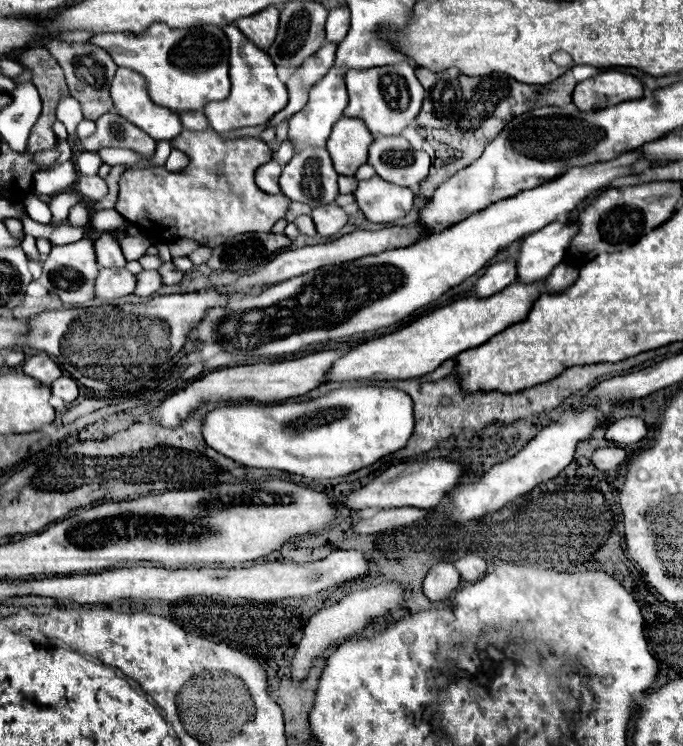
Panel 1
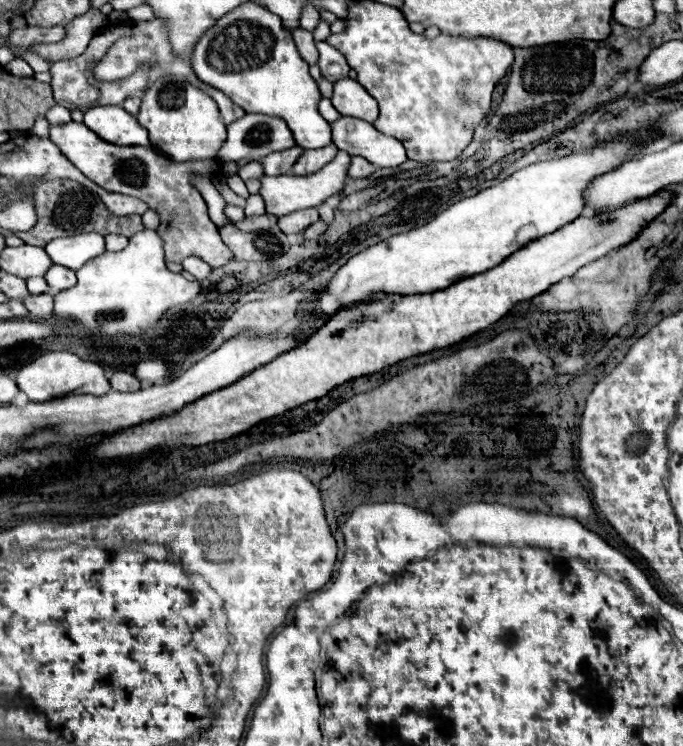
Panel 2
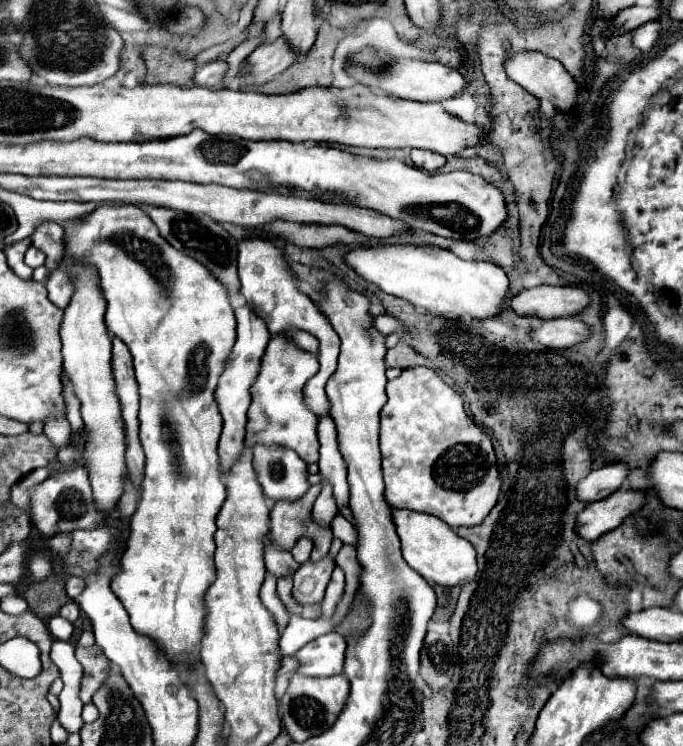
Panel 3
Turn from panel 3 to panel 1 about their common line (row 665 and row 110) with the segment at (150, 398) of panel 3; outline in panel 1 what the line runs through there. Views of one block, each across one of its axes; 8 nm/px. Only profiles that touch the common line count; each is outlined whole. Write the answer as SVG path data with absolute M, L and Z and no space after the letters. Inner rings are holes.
M156 22L140 34L104 32L92 36L90 42L108 50L118 66L130 68L144 76L148 96L158 106L178 112L190 112L202 110L208 100L222 100L224 96L228 96L230 46L224 32L216 26L168 28L166 24Z

